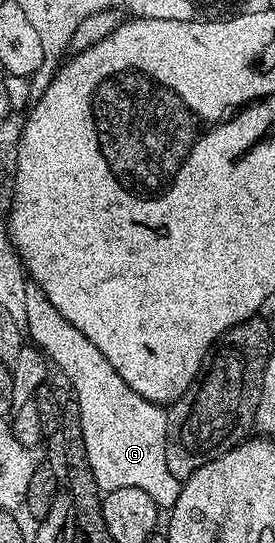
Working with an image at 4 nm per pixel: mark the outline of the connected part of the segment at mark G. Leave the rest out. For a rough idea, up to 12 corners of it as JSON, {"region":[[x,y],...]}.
{"region":[[26,286],[23,325],[86,399],[89,468],[105,493],[165,509],[166,408]]}

